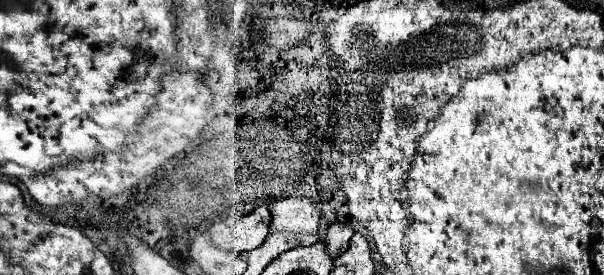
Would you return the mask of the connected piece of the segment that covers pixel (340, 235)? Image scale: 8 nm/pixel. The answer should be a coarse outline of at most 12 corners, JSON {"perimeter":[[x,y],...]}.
{"perimeter":[[346,223],[328,227],[324,247],[332,259],[348,249],[352,227]]}

